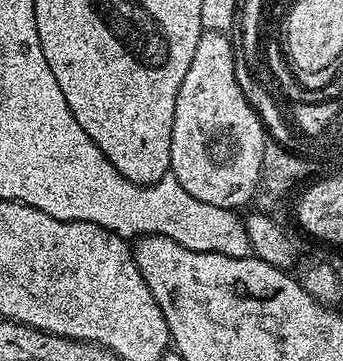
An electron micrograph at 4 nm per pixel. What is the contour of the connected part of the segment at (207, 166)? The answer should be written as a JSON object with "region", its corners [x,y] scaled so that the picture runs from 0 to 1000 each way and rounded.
{"region":[[[592,83],[583,122],[571,122],[560,180],[513,266],[496,482],[571,554],[682,582],[738,551],[781,374],[752,313],[729,296],[711,255],[700,255],[700,233],[688,233],[688,127],[665,108],[659,94]]]}

